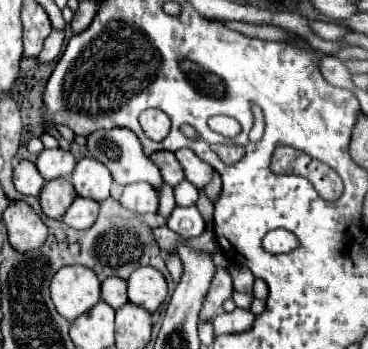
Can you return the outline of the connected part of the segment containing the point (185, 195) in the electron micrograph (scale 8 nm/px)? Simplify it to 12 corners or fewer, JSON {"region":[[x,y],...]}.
{"region":[[188,180],[174,186],[178,206],[192,206],[198,200],[198,188]]}

